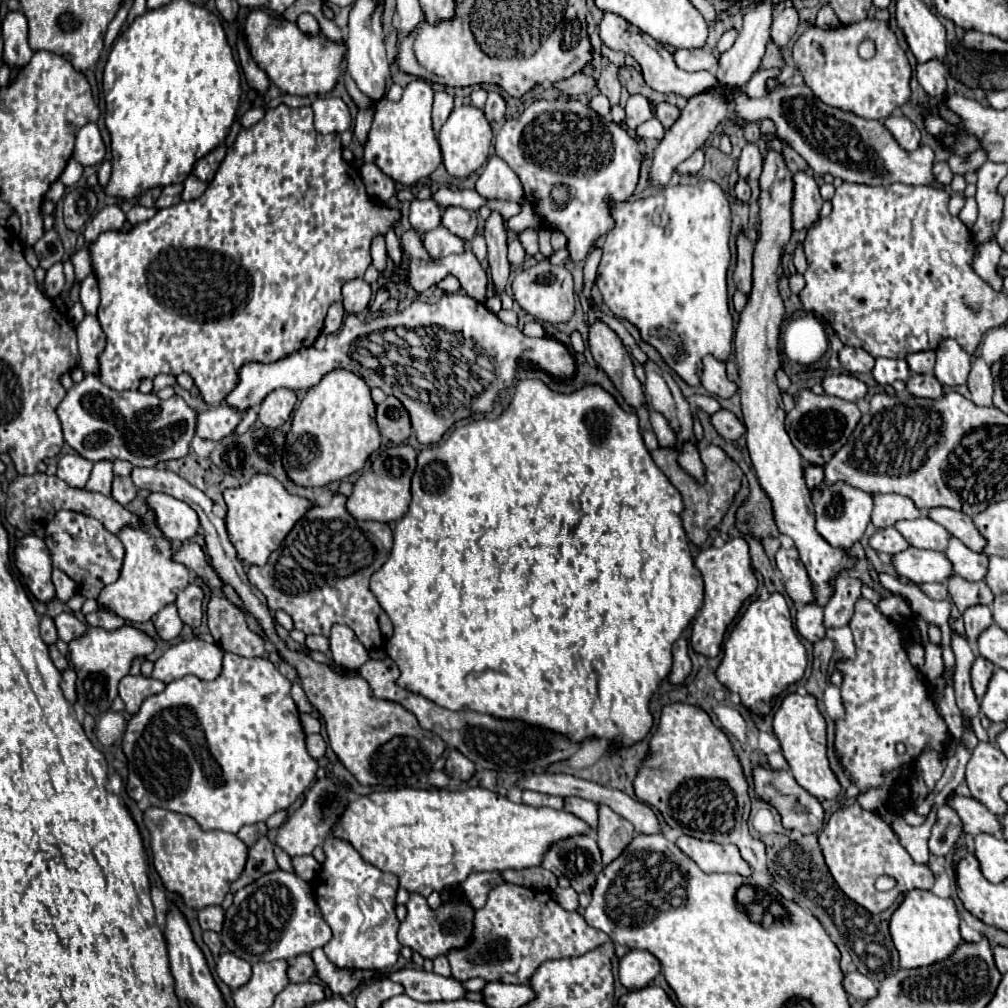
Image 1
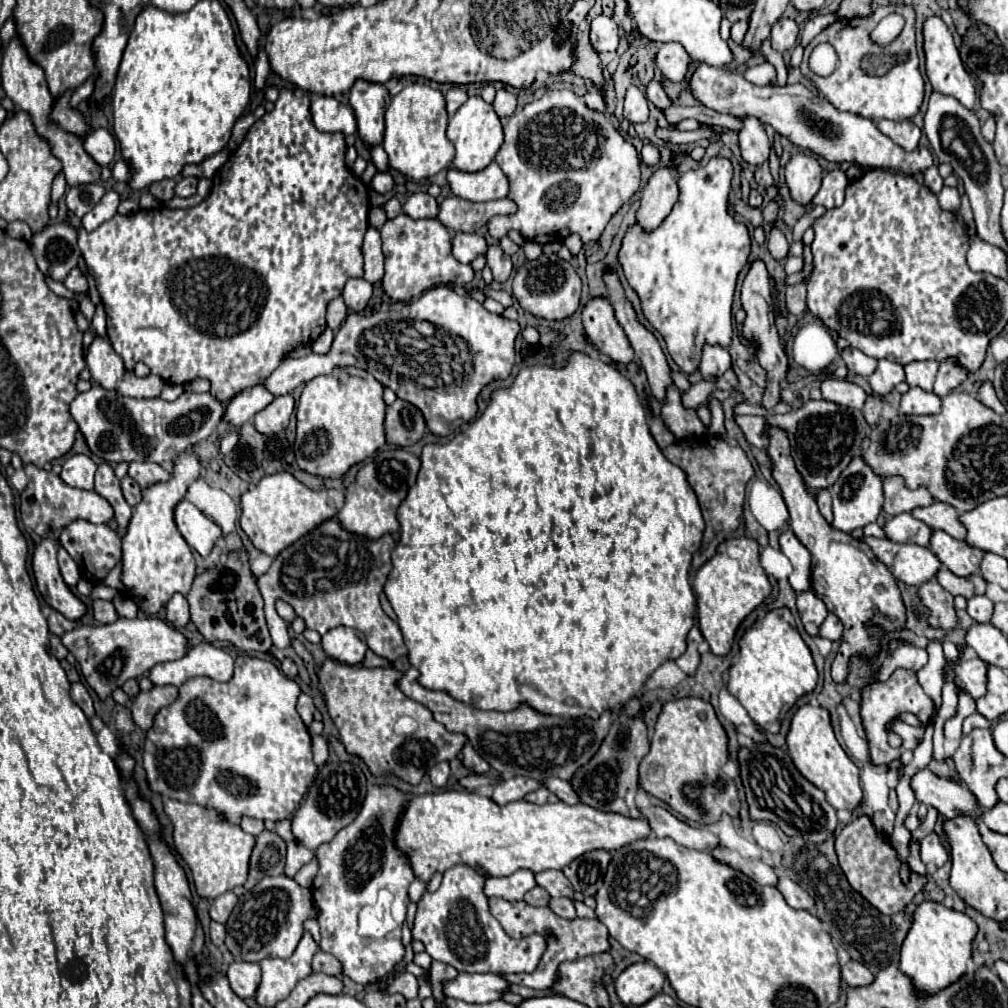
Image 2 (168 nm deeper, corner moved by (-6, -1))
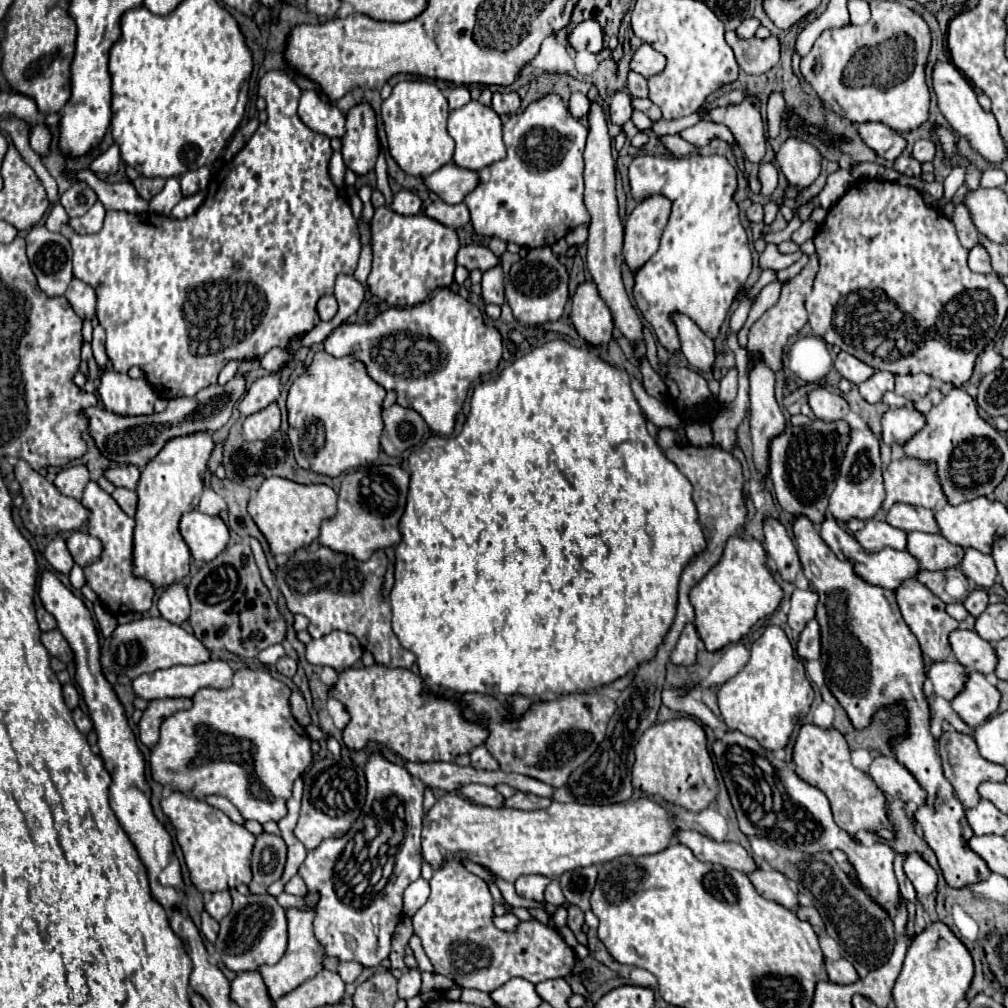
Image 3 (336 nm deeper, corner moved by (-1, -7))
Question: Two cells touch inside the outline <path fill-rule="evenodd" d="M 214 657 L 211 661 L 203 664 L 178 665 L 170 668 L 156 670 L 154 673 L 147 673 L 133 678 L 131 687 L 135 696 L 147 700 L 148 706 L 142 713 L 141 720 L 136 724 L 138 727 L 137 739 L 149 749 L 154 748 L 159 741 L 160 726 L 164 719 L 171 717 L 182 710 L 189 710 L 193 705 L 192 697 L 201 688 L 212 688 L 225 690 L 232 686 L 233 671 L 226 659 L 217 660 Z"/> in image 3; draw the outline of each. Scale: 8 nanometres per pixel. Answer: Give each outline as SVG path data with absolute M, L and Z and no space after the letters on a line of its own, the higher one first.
M214 657L211 661L203 664L178 665L170 668L156 670L154 673L147 673L133 678L131 687L135 696L150 701L161 698L191 698L200 691L201 688L212 688L216 690L225 690L232 686L233 671L227 663L226 659L217 660Z
M161 698L150 701L138 727L137 739L149 749L154 748L159 741L160 726L164 719L171 717L182 710L189 710L193 705L191 698Z

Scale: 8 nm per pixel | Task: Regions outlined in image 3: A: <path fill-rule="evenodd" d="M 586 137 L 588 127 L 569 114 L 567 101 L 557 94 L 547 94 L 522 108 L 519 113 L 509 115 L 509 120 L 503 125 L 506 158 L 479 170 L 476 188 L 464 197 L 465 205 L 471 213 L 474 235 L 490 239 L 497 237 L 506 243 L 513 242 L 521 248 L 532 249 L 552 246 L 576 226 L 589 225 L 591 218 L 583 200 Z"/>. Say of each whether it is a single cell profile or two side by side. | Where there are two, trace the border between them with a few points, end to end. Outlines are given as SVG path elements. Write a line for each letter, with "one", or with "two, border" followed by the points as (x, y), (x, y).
A: one

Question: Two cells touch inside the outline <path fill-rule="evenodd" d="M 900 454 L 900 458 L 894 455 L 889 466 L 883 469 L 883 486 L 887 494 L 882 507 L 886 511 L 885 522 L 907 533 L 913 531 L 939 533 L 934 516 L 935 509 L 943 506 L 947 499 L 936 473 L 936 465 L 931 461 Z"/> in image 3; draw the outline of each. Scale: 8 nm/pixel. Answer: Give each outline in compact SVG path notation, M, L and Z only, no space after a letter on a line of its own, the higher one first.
M903 453L900 454L900 458L894 455L889 466L885 470L883 469L883 486L887 494L884 499L883 510L888 511L898 502L929 508L932 511L943 506L947 499L939 482L935 463L919 460L919 458L909 458Z
M898 502L886 511L885 522L907 533L913 531L939 533L934 514L935 511L929 508Z

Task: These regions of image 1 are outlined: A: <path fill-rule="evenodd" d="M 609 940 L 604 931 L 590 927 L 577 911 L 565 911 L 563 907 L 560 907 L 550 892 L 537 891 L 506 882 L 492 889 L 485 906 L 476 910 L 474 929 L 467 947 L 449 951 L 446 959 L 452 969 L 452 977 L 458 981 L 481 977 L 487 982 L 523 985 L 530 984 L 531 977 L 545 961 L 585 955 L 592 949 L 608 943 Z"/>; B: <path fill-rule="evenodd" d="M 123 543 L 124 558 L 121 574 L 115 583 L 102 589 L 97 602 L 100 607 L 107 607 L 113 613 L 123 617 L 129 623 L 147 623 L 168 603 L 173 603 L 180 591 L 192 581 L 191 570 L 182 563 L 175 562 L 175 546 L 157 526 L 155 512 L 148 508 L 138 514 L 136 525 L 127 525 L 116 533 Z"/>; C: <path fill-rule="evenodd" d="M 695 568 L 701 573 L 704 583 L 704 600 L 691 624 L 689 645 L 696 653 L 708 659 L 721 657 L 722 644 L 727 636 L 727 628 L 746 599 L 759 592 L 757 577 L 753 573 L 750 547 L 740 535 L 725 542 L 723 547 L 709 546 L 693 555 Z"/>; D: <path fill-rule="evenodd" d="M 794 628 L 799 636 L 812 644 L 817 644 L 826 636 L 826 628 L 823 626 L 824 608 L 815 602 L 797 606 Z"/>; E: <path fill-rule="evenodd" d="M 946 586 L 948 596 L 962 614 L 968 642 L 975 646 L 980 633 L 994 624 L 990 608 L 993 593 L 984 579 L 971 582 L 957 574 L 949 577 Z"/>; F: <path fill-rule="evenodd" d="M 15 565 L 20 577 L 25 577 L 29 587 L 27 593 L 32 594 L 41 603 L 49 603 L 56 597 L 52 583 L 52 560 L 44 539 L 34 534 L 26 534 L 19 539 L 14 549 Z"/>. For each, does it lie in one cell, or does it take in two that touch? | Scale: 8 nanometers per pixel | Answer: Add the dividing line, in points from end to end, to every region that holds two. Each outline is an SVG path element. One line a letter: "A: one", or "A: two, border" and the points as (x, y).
A: one
B: one
C: one
D: one
E: two, border (989, 606), (982, 603), (974, 604), (969, 606), (962, 614)
F: one

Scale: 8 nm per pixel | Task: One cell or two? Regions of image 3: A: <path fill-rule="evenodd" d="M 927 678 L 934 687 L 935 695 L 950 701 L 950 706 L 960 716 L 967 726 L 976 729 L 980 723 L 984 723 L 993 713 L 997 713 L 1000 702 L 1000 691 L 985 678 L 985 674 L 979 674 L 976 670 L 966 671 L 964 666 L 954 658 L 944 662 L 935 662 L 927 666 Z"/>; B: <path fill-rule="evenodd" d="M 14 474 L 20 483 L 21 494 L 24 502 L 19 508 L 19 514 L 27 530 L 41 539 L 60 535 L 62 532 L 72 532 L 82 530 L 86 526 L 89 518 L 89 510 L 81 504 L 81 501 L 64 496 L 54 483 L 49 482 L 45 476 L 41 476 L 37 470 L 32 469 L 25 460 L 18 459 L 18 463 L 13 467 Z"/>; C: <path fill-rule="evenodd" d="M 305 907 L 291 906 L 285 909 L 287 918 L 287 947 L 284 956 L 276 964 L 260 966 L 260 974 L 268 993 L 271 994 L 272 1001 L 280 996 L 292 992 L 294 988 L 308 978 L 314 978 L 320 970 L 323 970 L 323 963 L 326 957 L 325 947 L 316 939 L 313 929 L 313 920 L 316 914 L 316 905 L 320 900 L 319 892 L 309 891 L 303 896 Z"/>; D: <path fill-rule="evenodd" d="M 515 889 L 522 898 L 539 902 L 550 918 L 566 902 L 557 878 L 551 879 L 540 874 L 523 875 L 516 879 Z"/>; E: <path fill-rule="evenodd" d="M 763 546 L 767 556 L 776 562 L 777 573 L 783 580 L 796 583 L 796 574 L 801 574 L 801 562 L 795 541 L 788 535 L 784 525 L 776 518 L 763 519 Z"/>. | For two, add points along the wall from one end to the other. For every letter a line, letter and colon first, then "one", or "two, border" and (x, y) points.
A: two, border (966, 671), (963, 686), (950, 701)
B: one
C: one
D: two, border (551, 879), (544, 890), (544, 897), (557, 907)
E: one

